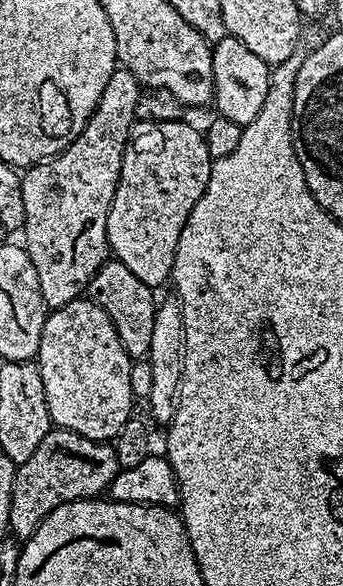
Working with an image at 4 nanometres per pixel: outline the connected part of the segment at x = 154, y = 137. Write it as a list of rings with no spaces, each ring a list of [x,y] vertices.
[[[134,122],[133,130],[129,132],[129,143],[123,153],[119,185],[107,213],[107,237],[112,258],[122,262],[143,284],[152,289],[159,289],[164,283],[170,282],[179,233],[183,233],[183,225],[187,225],[191,209],[195,209],[199,197],[203,197],[213,168],[214,159],[208,153],[204,134],[185,122]]]

